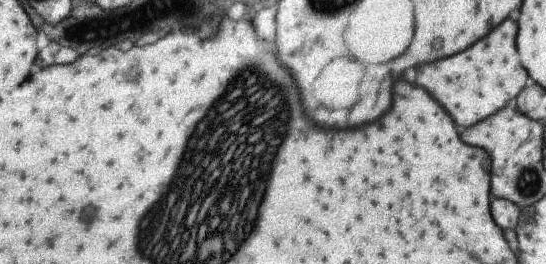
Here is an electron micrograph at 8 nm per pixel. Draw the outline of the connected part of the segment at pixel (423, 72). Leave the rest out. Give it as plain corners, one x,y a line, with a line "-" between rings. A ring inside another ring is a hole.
506,18
496,26
496,30
480,38
480,42
468,46
468,50
436,60
432,64
418,66
416,84
422,86
434,100
438,100
438,104
442,104
442,108
448,110
456,126
474,126
476,122
504,108
526,82
526,72
516,56
514,36
516,24

